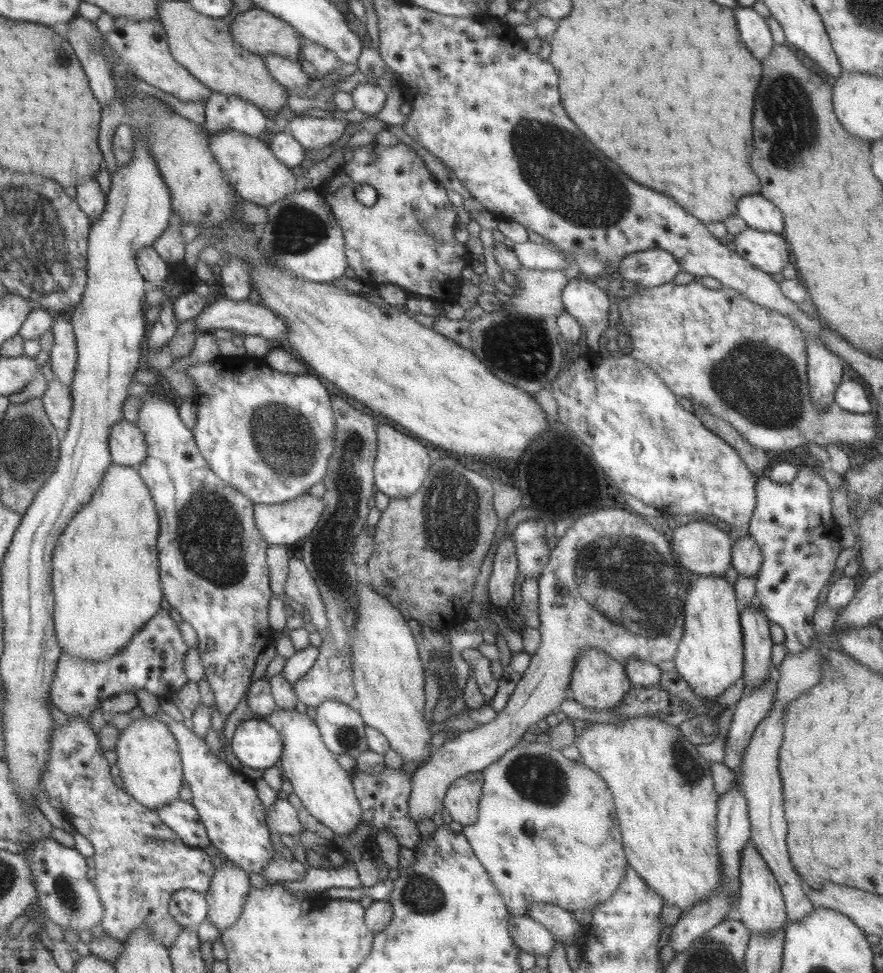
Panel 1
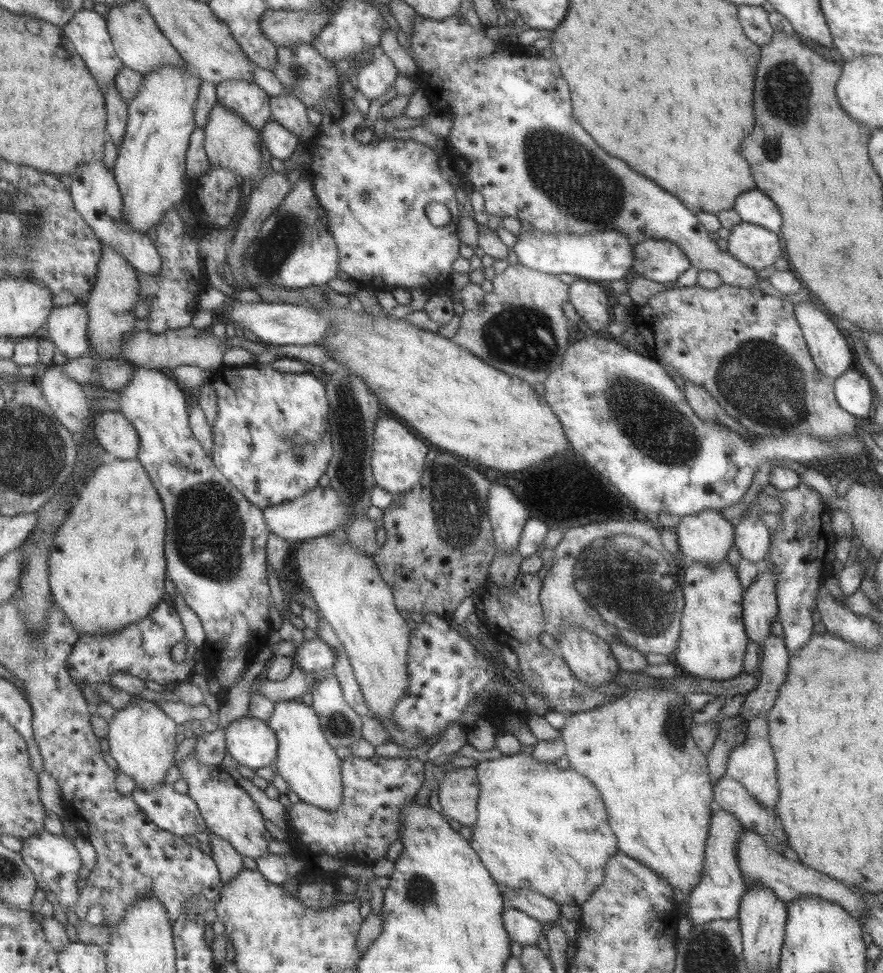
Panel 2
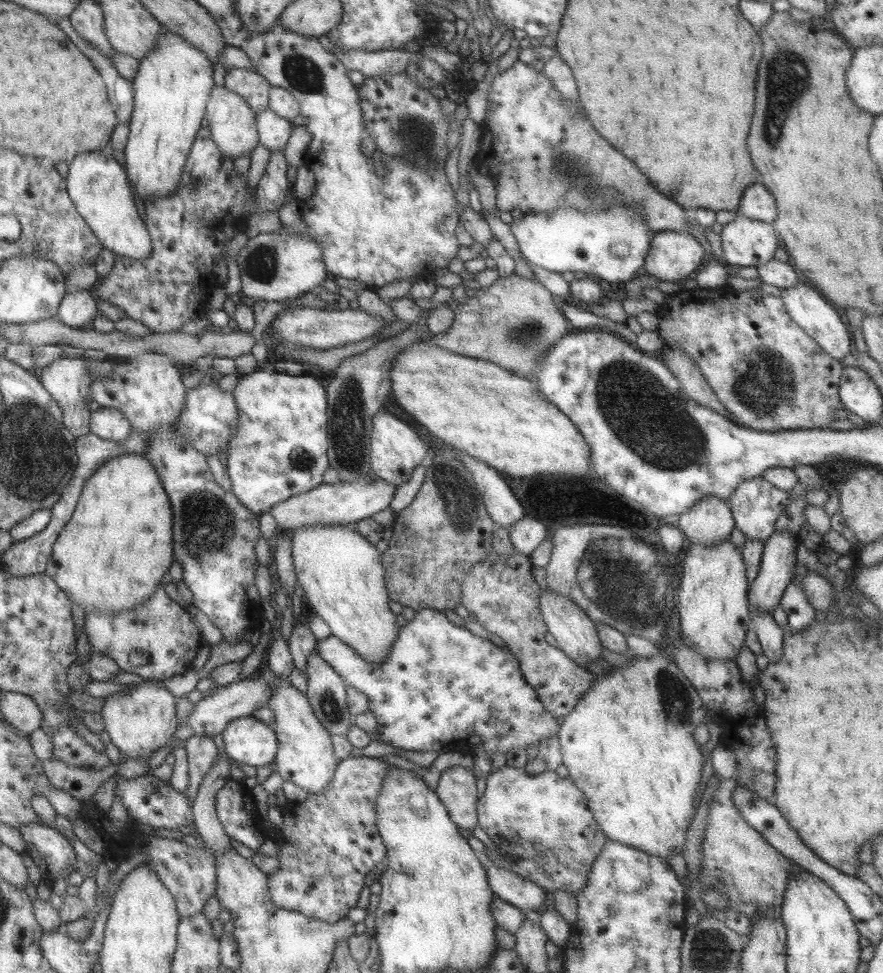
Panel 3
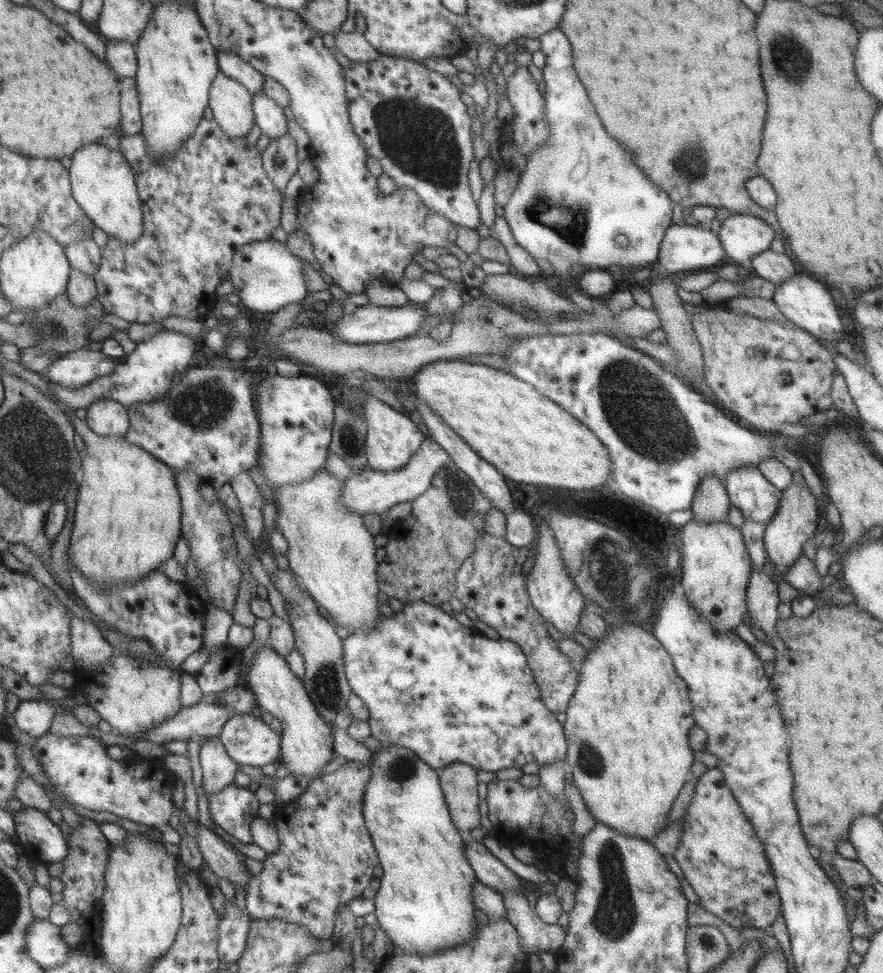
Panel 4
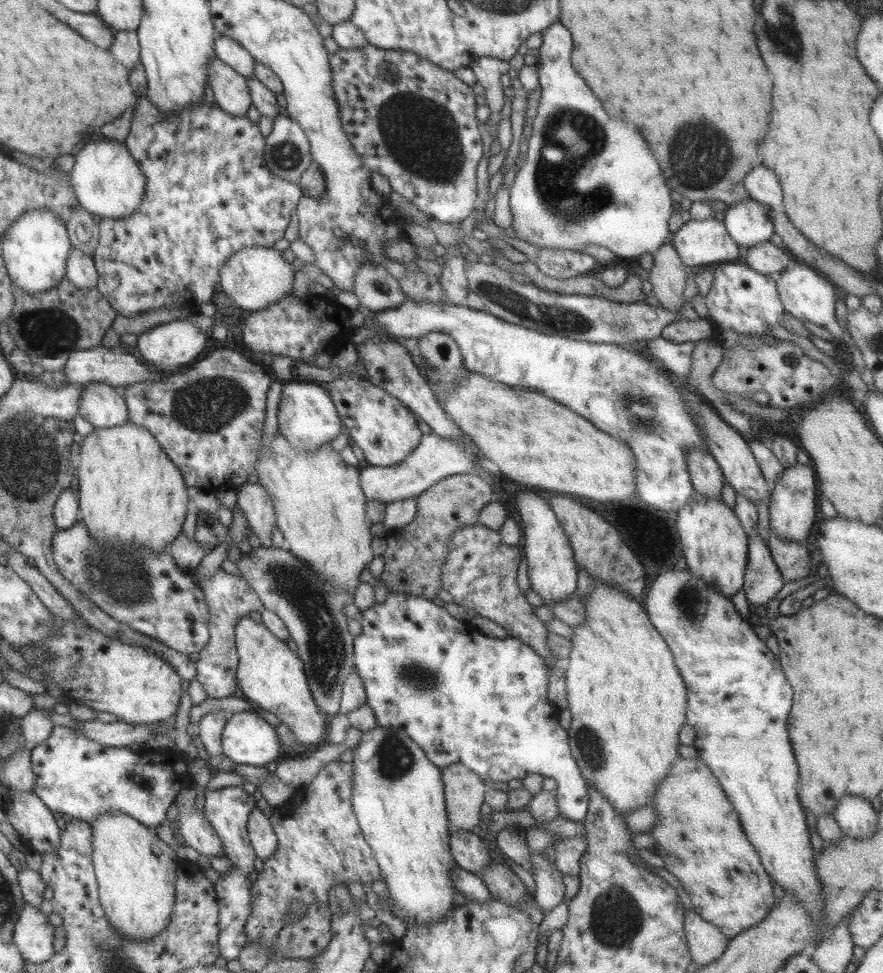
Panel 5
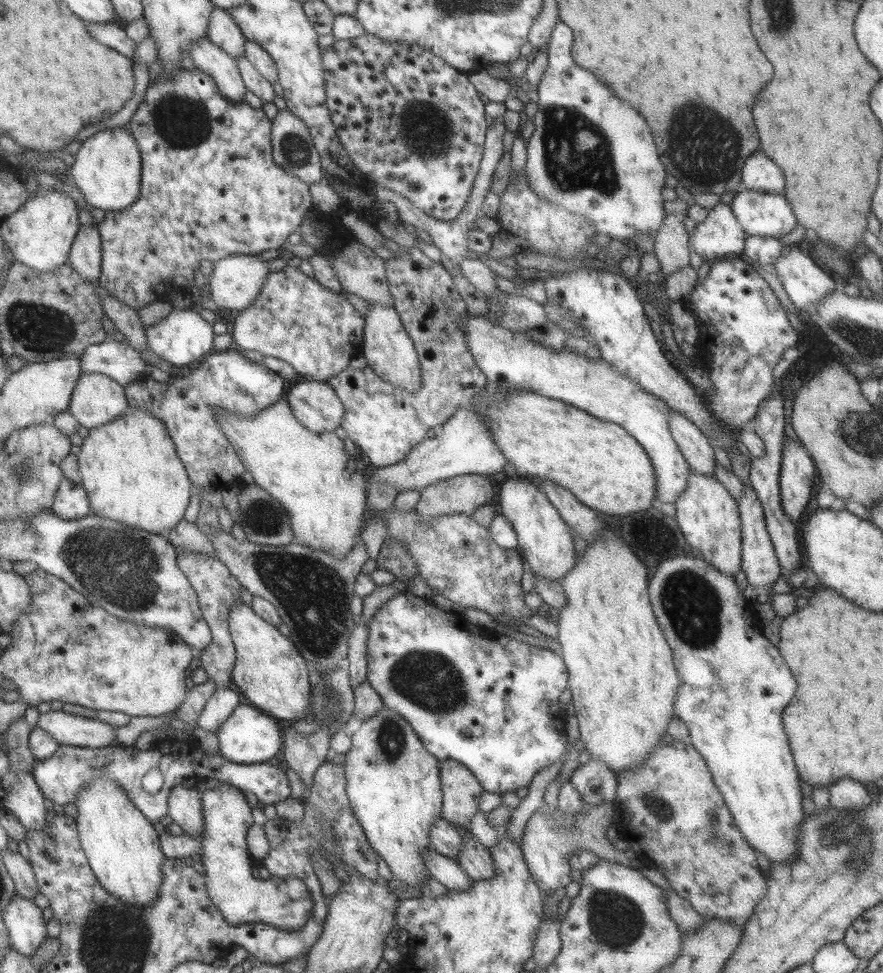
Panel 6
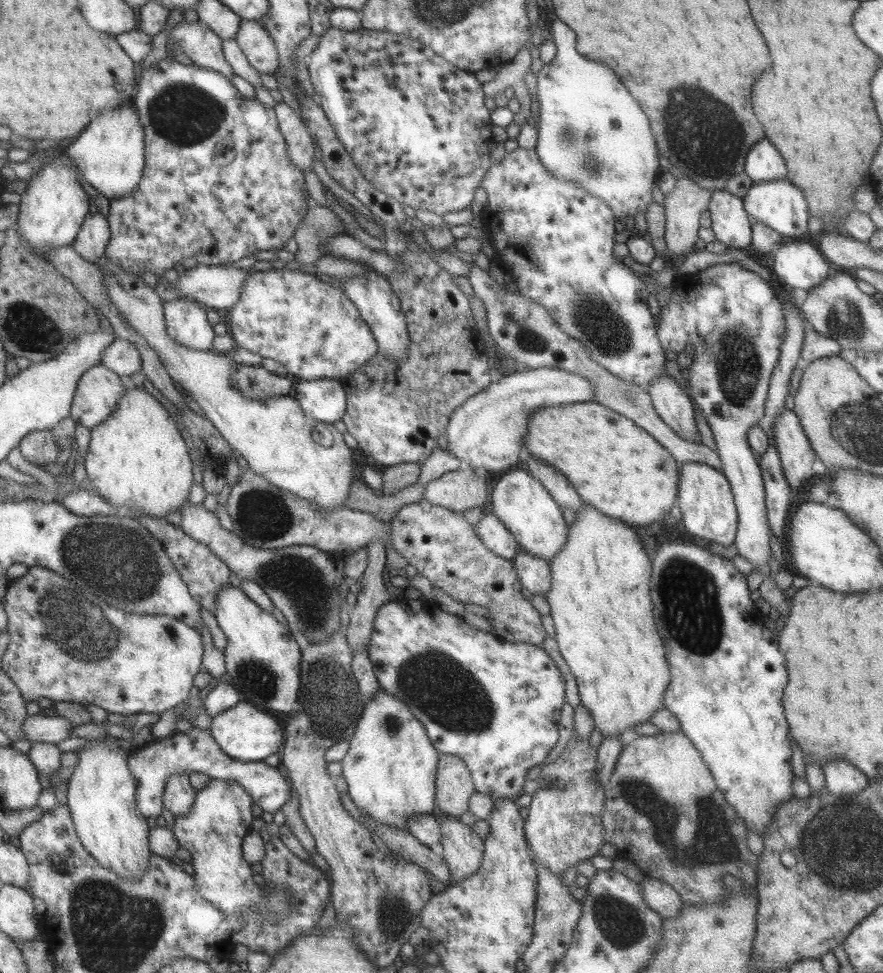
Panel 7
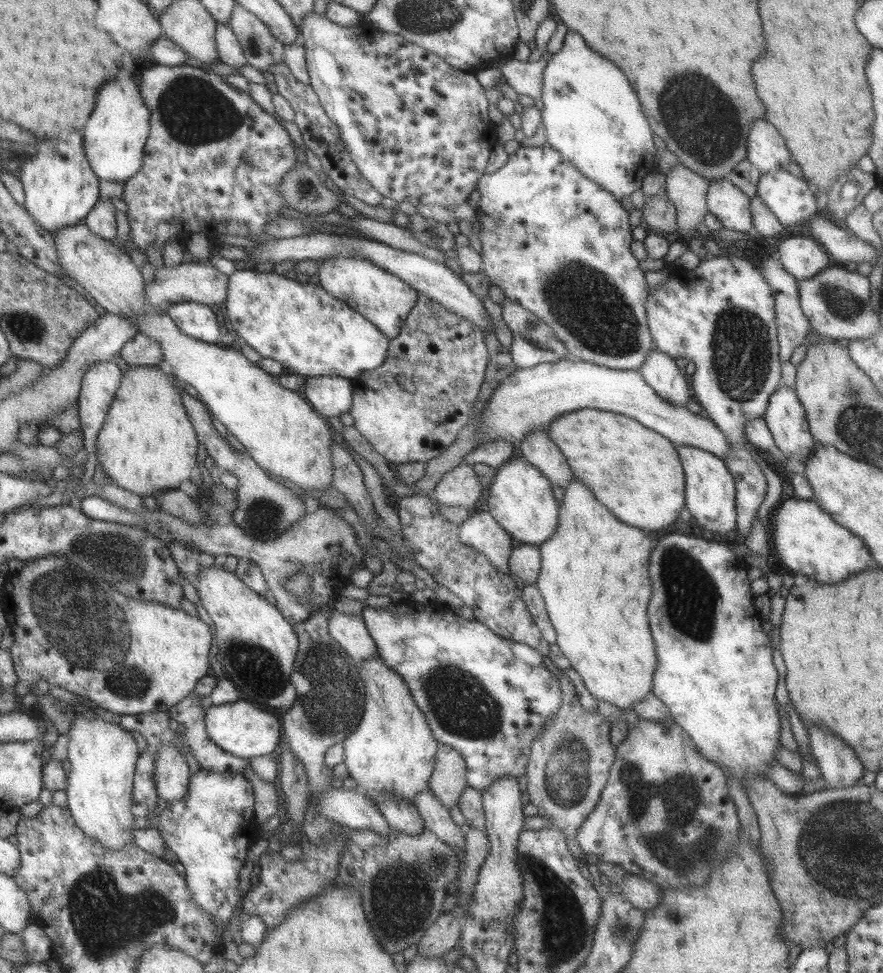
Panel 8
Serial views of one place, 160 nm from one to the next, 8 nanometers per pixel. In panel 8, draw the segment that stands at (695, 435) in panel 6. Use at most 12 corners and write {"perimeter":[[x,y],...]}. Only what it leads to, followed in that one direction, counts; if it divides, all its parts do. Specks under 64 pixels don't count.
{"perimeter":[[652,351],[639,371],[666,402],[686,406],[690,385],[674,358]]}

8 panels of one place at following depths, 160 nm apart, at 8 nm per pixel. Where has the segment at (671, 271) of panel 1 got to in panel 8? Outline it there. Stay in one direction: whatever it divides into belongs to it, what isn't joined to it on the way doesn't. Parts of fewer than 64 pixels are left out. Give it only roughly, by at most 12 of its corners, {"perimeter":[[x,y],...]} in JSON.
{"perimeter":[[726,179],[707,184],[707,211],[727,230],[751,230],[749,200]]}

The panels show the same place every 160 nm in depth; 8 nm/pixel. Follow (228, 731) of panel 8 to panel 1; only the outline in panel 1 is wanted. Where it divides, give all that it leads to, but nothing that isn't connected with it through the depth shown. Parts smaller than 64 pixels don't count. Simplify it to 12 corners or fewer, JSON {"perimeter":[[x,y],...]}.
{"perimeter":[[251,719],[237,725],[231,748],[242,766],[277,765],[277,730]]}

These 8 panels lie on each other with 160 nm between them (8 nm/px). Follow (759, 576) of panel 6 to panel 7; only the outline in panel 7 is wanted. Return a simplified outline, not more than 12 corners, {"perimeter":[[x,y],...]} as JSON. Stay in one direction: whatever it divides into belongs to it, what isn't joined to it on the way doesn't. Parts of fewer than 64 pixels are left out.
{"perimeter":[[737,263],[679,274],[653,318],[693,346],[688,395],[737,511],[736,554],[772,555],[758,455],[785,330]]}

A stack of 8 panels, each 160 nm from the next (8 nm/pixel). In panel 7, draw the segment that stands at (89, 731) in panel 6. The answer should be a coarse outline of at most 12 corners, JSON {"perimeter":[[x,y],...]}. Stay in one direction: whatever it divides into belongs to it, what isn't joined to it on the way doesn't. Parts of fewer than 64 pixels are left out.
{"perimeter":[[55,714],[27,715],[25,740],[56,745],[71,724]]}

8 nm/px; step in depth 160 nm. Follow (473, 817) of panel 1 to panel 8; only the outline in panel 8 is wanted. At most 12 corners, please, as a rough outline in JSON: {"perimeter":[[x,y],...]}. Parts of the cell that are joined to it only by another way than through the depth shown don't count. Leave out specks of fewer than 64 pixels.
{"perimeter":[[437,742],[428,790],[448,809],[467,787],[465,763]]}

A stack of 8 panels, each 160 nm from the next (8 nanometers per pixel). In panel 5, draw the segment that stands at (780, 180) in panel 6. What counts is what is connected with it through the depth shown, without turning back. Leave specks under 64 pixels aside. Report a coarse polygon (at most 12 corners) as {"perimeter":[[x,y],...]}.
{"perimeter":[[763,165],[745,175],[743,187],[757,203],[783,210],[781,185]]}

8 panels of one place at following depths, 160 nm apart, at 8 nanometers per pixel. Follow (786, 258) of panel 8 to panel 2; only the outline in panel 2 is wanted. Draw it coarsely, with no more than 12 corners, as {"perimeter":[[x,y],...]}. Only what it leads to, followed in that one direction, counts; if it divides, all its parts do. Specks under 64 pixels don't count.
{"perimeter":[[806,301],[793,312],[816,370],[835,379],[853,356]]}

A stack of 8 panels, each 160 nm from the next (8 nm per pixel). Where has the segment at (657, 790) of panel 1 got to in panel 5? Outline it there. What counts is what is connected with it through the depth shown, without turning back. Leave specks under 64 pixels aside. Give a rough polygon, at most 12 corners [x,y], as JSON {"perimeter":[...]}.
{"perimeter":[[594,581],[563,671],[571,756],[623,818],[681,757],[685,686]]}

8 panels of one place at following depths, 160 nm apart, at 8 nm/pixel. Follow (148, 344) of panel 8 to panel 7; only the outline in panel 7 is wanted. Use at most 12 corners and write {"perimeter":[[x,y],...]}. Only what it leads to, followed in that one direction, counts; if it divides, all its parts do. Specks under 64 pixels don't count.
{"perimeter":[[113,339],[102,348],[100,364],[117,376],[141,370],[134,344]]}

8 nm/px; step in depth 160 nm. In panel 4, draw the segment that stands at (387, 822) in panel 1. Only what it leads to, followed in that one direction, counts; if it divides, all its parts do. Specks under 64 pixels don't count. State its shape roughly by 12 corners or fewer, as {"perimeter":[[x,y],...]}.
{"perimeter":[[367,762],[277,808],[280,843],[244,896],[253,918],[331,939],[378,864]]}

